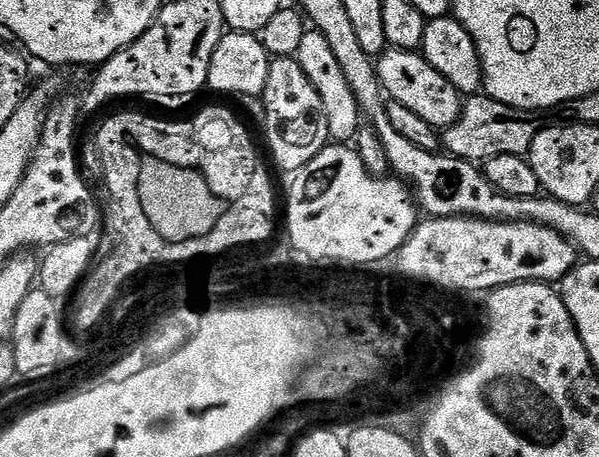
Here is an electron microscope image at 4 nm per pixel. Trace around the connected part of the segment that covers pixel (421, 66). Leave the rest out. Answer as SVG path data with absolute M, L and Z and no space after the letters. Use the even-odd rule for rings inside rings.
M388 49L378 56L377 70L386 98L392 103L407 106L412 113L417 113L417 117L429 121L429 125L436 129L452 127L461 117L464 96L453 89L453 85L449 85L449 81L445 81L445 77L441 77L437 69L433 69L433 65L429 65L429 61L419 51Z

